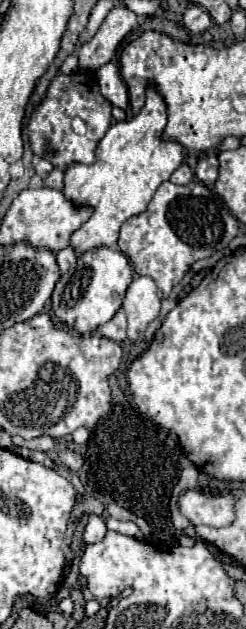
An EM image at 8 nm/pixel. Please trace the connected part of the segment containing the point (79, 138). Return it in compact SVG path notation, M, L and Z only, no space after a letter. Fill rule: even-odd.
M76 72L68 76L58 74L50 82L46 98L42 100L42 104L38 104L38 108L34 110L28 122L28 136L30 136L32 152L60 168L66 168L72 162L92 164L96 160L94 150L100 138L110 128L110 120L112 120L110 110L112 110L112 104L100 94L96 86L96 76L92 72L88 74ZM76 116L80 116L82 122L78 130L72 130L72 118Z

